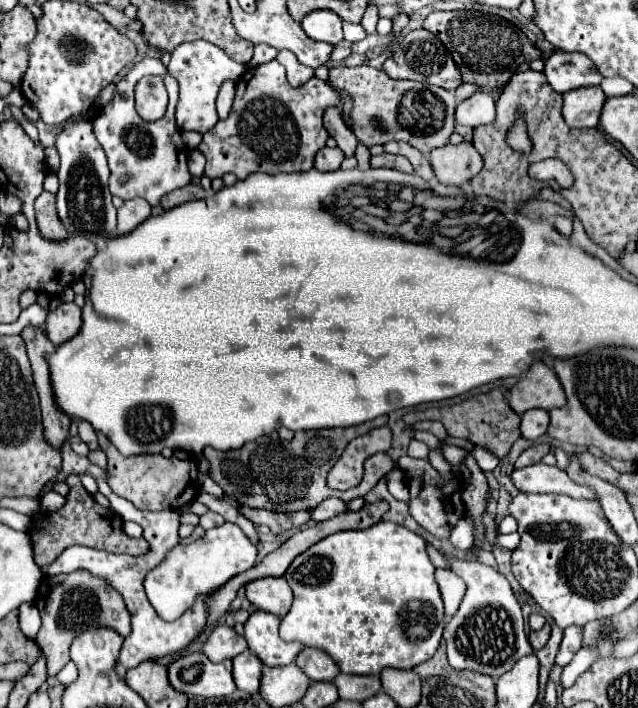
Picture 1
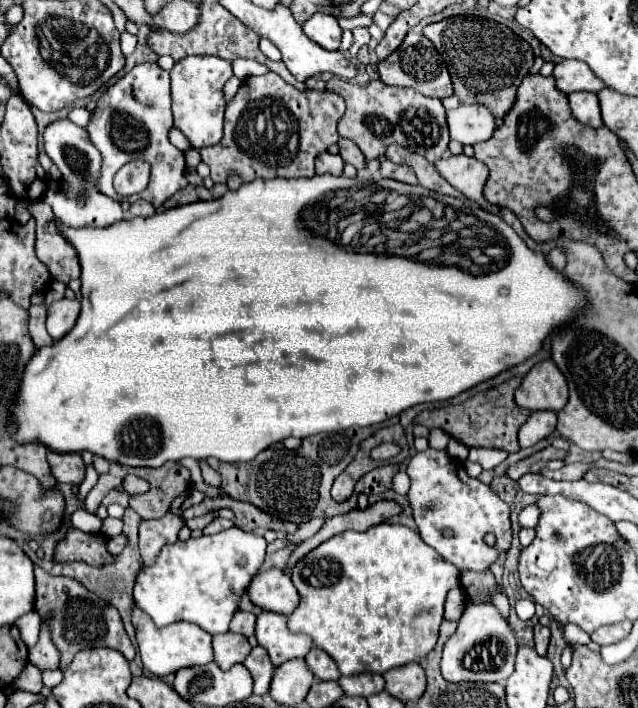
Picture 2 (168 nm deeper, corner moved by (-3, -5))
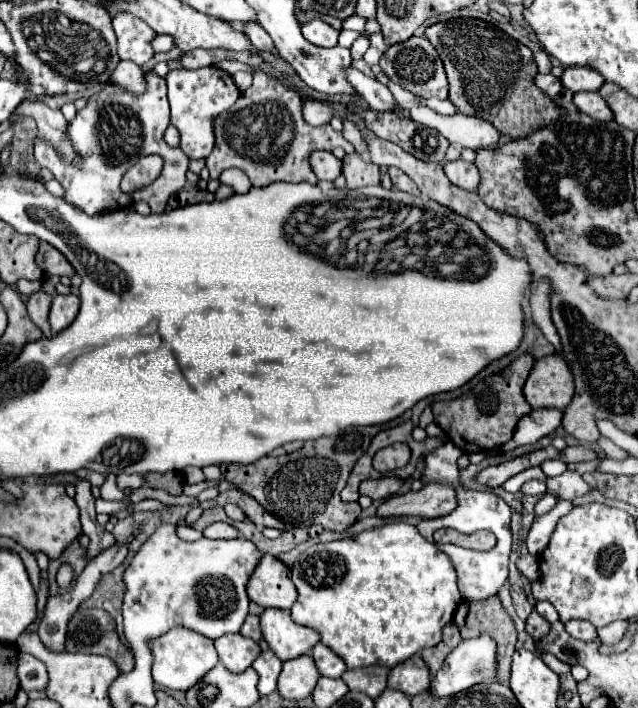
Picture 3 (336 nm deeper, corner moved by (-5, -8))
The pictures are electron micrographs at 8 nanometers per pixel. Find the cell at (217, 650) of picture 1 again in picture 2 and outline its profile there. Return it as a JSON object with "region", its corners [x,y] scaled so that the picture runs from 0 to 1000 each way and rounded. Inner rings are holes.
{"region":[[[354,893],[335,898],[335,935],[348,946],[361,946],[367,938],[376,938],[392,924],[392,910],[386,898]]]}

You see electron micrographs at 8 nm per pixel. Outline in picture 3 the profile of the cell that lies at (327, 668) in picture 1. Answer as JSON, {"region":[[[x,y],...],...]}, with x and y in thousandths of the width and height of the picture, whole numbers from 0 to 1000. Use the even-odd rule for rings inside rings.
{"region":[[[498,908],[498,911],[489,917],[489,928],[492,928],[492,936],[495,936],[502,953],[508,953],[508,956],[533,959],[536,951],[542,948],[539,934],[536,934],[520,917],[514,917],[514,914],[505,911],[505,908]]]}

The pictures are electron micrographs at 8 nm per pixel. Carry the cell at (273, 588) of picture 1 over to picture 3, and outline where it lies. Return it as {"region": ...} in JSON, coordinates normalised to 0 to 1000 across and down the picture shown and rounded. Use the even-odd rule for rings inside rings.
{"region":[[[414,784],[389,821],[392,849],[411,857],[451,863],[464,849],[464,829],[455,821],[455,804],[429,784]]]}

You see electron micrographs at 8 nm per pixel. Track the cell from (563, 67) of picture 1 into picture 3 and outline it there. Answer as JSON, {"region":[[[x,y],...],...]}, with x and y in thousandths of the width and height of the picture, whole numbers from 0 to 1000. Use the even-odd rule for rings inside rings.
{"region":[[[887,95],[878,114],[887,126],[906,131],[906,129],[937,129],[940,120],[947,117],[947,109],[925,95]]]}

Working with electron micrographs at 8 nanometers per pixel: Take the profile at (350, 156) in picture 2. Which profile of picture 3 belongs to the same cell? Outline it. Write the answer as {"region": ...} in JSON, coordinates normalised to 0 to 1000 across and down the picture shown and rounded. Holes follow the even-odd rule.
{"region":[[[549,216],[536,225],[536,247],[542,250],[545,267],[561,267],[574,261],[592,261],[596,258],[596,239],[589,230],[571,225],[561,216]]]}

